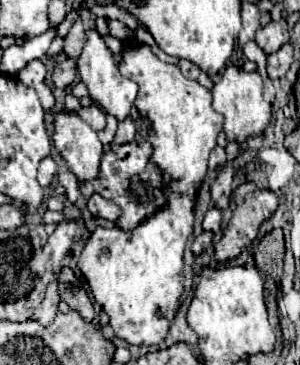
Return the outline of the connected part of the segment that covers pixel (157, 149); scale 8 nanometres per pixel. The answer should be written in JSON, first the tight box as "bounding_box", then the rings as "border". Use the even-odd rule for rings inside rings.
{"bounding_box":[78,40,224,346],"border":[[[126,40],[126,46],[122,50],[122,62],[120,70],[124,76],[134,80],[138,84],[138,96],[136,96],[136,108],[144,118],[150,120],[152,132],[150,132],[150,142],[154,148],[152,162],[162,168],[164,176],[170,180],[164,194],[168,198],[168,206],[160,210],[160,214],[154,214],[148,218],[148,222],[142,222],[136,226],[130,236],[124,234],[120,228],[96,228],[86,242],[82,256],[78,260],[78,268],[84,274],[94,300],[102,306],[102,310],[110,316],[110,326],[114,334],[130,344],[138,346],[150,346],[150,344],[160,344],[168,328],[174,320],[174,314],[180,306],[180,296],[184,292],[184,246],[188,236],[192,234],[192,224],[194,224],[194,186],[204,180],[206,168],[208,168],[208,156],[212,148],[216,146],[216,136],[222,130],[224,118],[220,118],[218,112],[212,110],[212,94],[210,90],[202,88],[198,82],[188,80],[178,66],[160,62],[152,50],[144,44],[136,44],[132,40]]]}

